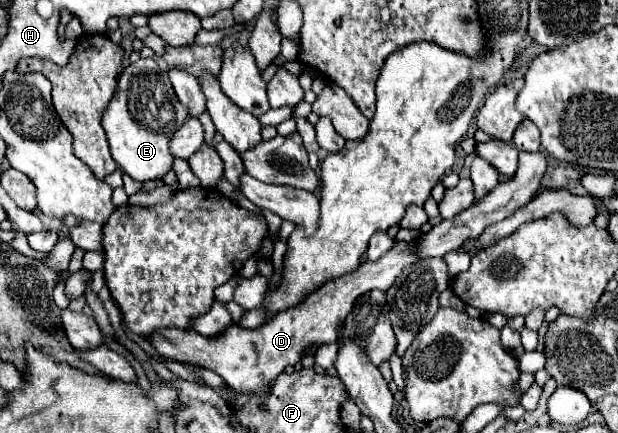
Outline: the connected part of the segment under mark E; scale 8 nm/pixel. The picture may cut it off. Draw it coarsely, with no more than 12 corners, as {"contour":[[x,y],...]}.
{"contour":[[156,61],[118,77],[102,127],[118,167],[144,183],[172,169],[186,121]]}

